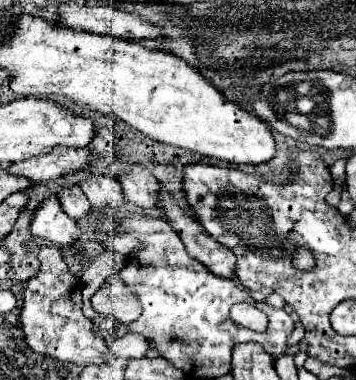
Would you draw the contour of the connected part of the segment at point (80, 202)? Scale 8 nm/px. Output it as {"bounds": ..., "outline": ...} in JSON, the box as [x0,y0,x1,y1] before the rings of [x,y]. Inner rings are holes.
{"bounds":[58,186,90,218],"outline":[[[62,186],[58,192],[58,200],[70,218],[82,218],[90,210],[90,202],[78,186]]]}

